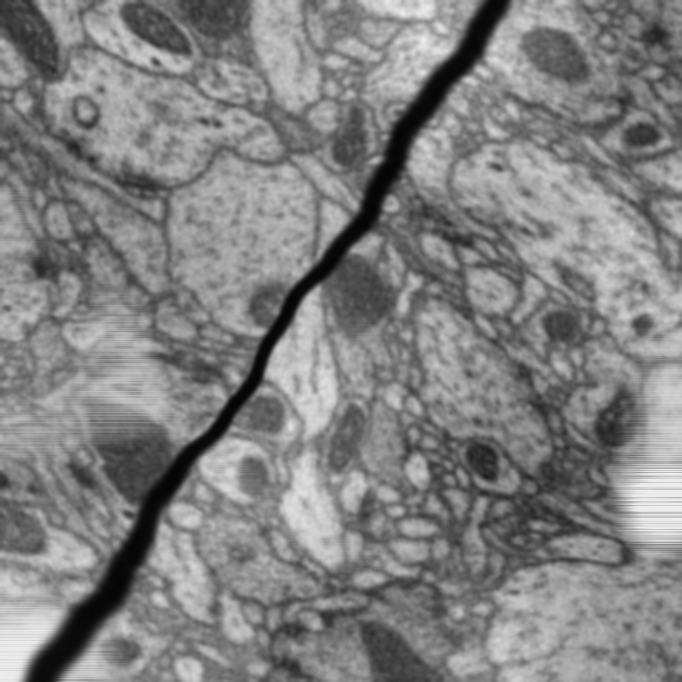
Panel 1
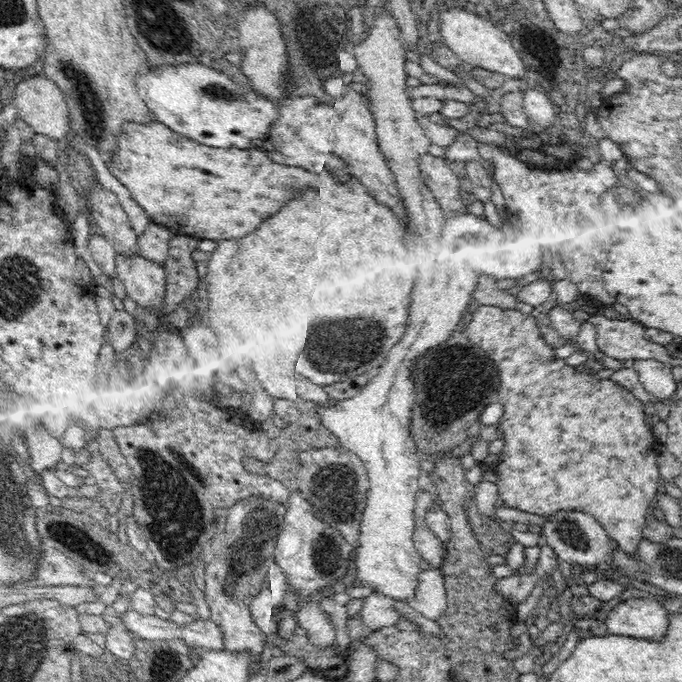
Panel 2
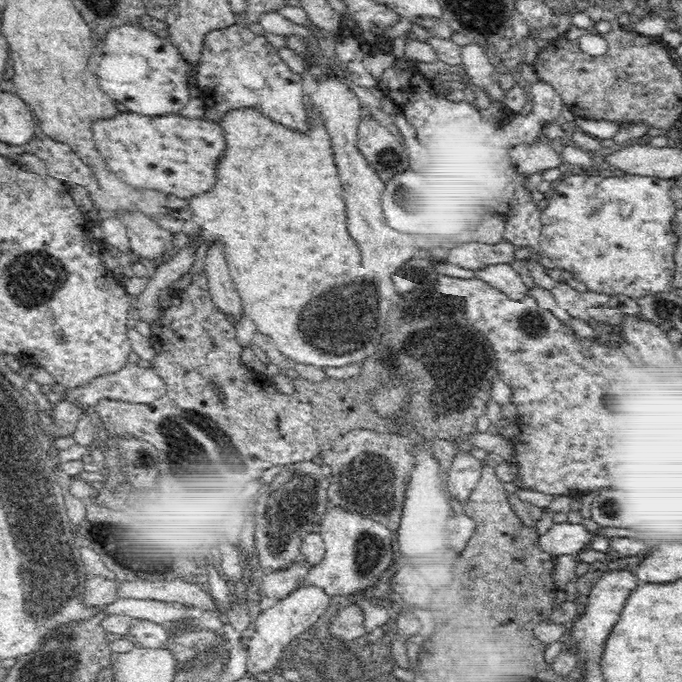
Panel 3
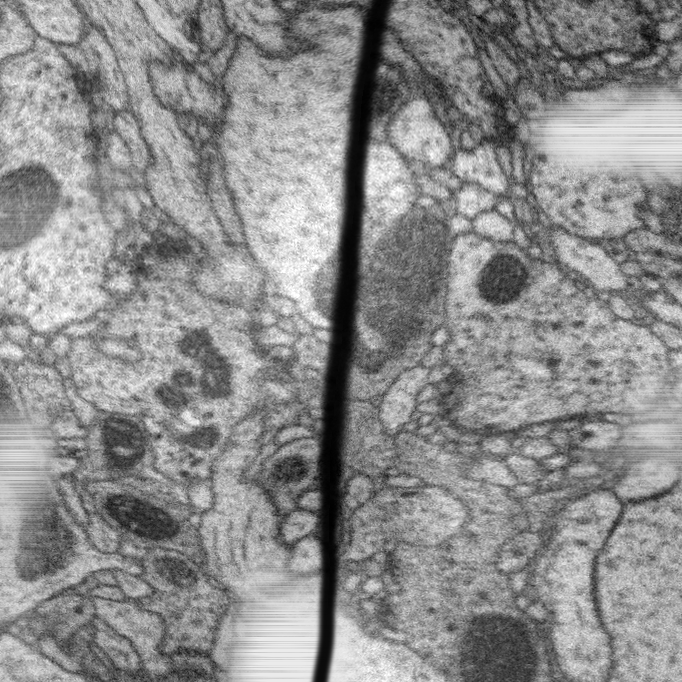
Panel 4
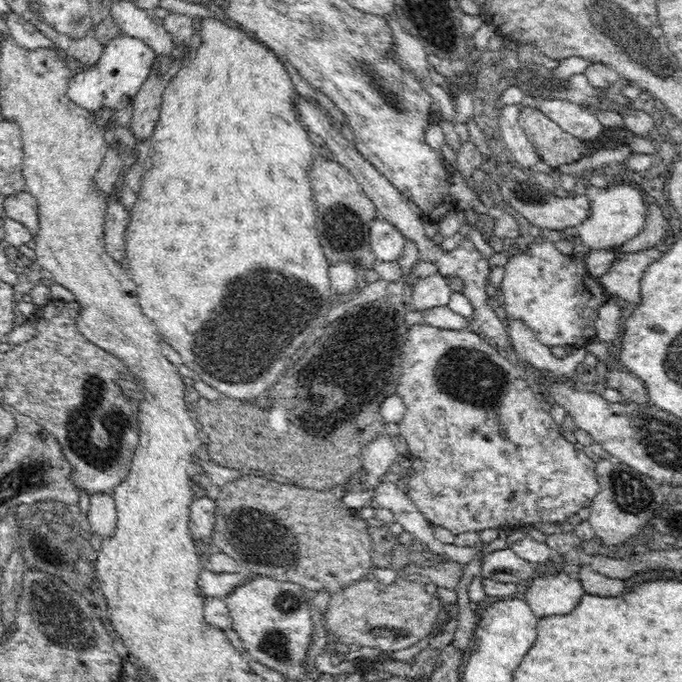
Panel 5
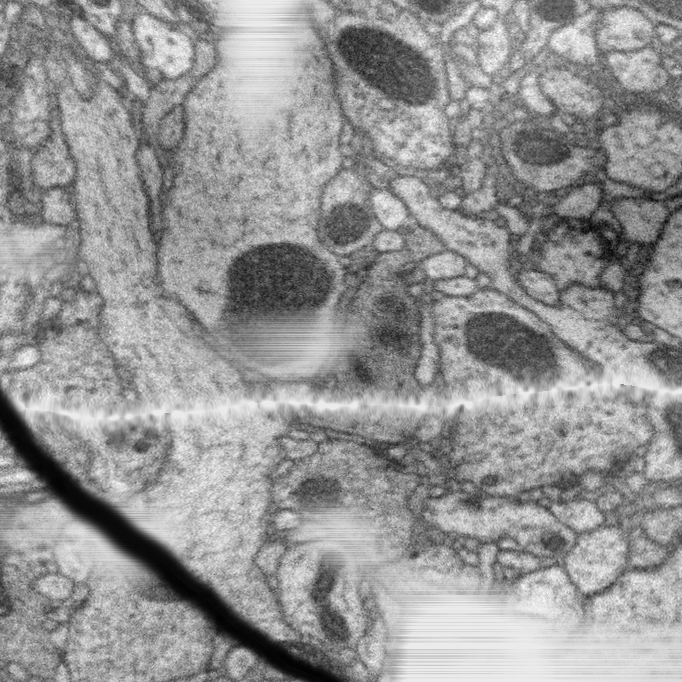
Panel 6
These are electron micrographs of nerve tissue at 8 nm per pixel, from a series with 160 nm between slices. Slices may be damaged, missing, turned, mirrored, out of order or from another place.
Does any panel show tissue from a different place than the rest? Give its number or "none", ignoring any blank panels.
none

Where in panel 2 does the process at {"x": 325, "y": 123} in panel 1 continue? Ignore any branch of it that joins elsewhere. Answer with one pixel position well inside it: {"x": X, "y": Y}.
{"x": 445, "y": 185}

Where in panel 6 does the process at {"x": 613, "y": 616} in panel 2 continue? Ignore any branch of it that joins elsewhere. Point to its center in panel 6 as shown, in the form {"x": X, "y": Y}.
{"x": 594, "y": 562}

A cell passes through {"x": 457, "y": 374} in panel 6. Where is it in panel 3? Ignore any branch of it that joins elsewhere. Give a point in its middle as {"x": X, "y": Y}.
{"x": 590, "y": 421}

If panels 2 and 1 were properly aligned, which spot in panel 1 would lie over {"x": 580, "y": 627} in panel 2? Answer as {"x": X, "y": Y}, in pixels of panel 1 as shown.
{"x": 523, "y": 558}

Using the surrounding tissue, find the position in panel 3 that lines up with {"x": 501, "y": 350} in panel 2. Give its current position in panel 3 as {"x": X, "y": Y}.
{"x": 483, "y": 321}

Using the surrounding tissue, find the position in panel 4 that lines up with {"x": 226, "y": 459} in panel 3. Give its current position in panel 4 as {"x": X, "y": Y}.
{"x": 204, "y": 427}

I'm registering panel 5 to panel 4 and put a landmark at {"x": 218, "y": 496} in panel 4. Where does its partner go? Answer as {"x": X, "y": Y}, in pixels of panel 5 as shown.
{"x": 113, "y": 525}

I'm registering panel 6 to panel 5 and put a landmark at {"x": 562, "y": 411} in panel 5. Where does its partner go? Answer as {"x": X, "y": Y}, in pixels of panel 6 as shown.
{"x": 593, "y": 359}

